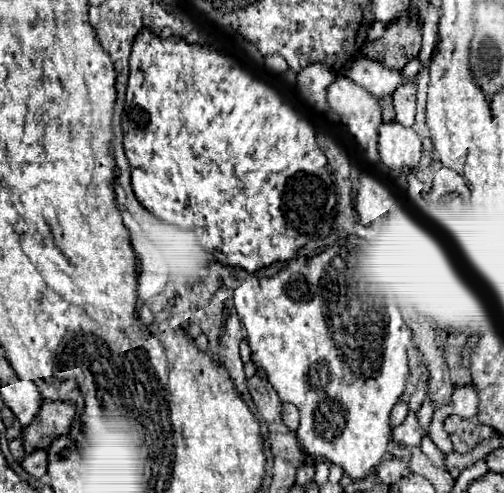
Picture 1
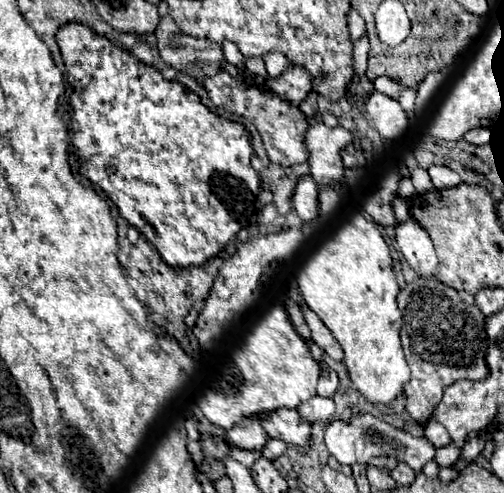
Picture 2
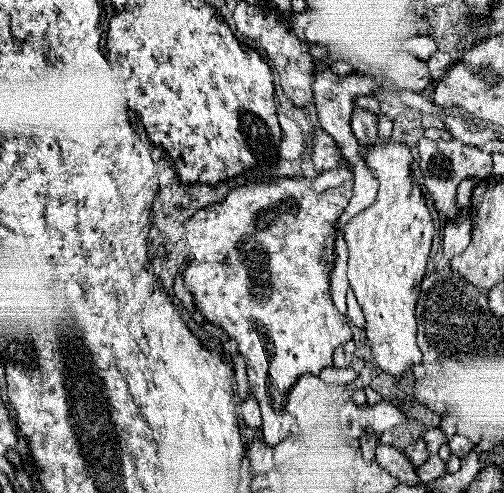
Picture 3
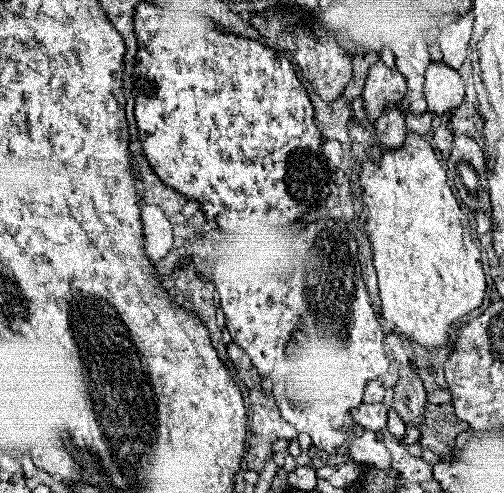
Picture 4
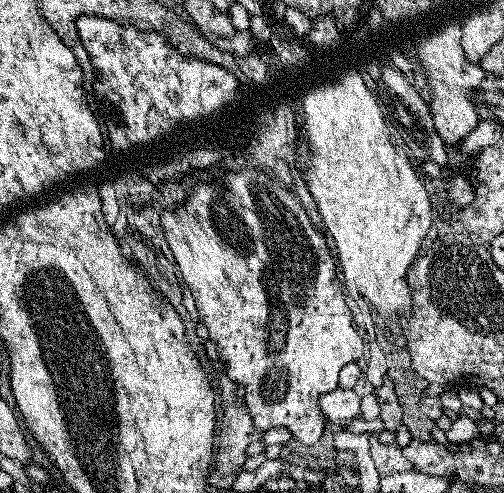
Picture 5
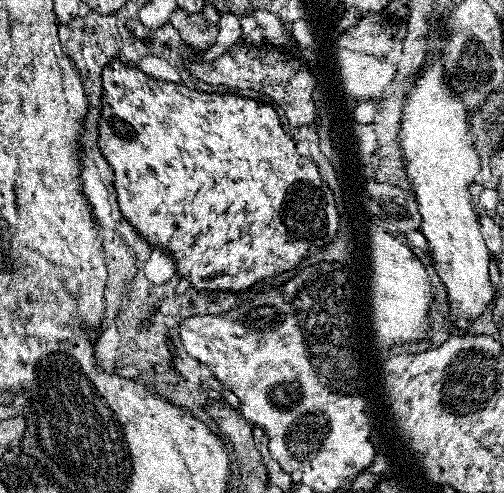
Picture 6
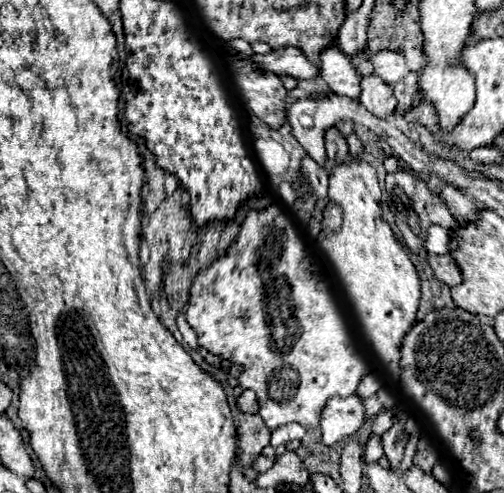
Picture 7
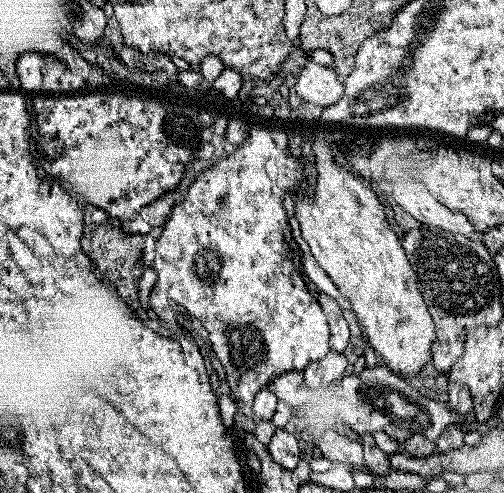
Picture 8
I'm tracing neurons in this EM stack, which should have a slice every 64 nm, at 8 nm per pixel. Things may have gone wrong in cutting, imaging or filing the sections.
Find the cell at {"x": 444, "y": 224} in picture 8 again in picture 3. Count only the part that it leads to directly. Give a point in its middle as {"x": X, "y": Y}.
{"x": 457, "y": 235}

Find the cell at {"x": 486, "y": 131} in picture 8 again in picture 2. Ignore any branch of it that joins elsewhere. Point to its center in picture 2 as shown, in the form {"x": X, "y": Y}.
{"x": 478, "y": 137}

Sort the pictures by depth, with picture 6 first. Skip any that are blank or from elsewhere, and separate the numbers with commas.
6, 1, 4, 5, 7, 3, 2, 8

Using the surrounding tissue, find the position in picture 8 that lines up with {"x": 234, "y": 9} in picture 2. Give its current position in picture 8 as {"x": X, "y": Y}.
{"x": 169, "y": 12}

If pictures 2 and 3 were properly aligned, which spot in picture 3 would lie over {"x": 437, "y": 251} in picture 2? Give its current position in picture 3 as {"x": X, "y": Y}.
{"x": 472, "y": 238}

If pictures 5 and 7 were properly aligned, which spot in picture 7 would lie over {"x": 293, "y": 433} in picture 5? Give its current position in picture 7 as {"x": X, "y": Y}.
{"x": 301, "y": 436}

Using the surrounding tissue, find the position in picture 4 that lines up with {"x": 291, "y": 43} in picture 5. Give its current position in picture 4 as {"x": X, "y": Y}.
{"x": 326, "y": 40}

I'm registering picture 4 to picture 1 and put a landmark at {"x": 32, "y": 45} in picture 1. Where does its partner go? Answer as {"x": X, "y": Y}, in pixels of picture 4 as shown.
{"x": 37, "y": 20}

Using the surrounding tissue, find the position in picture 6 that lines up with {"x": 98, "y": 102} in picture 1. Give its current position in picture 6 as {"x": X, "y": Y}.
{"x": 73, "y": 106}

